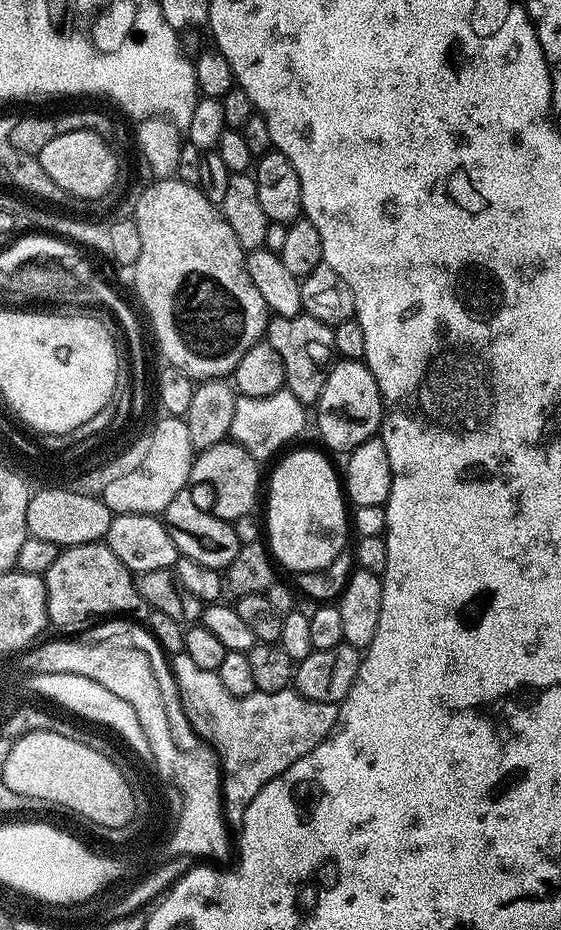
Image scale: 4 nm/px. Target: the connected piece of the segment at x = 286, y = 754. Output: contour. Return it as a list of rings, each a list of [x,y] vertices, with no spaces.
[[[184,651],[171,657],[170,663],[172,663],[171,679],[178,686],[182,710],[190,726],[201,740],[206,741],[216,751],[216,757],[220,759],[222,811],[225,821],[232,826],[239,826],[242,823],[246,806],[254,802],[258,790],[262,790],[266,782],[278,778],[278,774],[294,766],[298,758],[313,752],[331,734],[332,728],[340,718],[337,705],[314,702],[291,687],[284,688],[280,692],[255,691],[248,696],[230,694],[230,690],[222,686],[222,678],[218,678],[216,672],[204,672]]]

